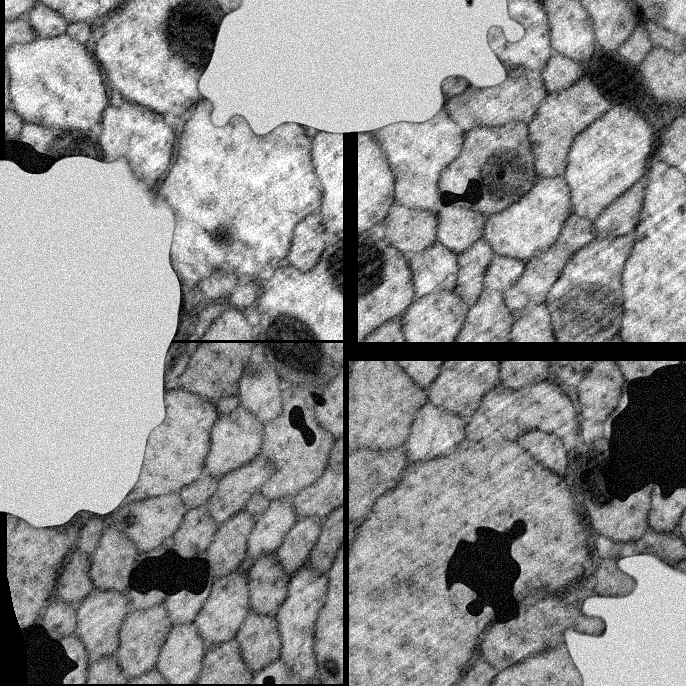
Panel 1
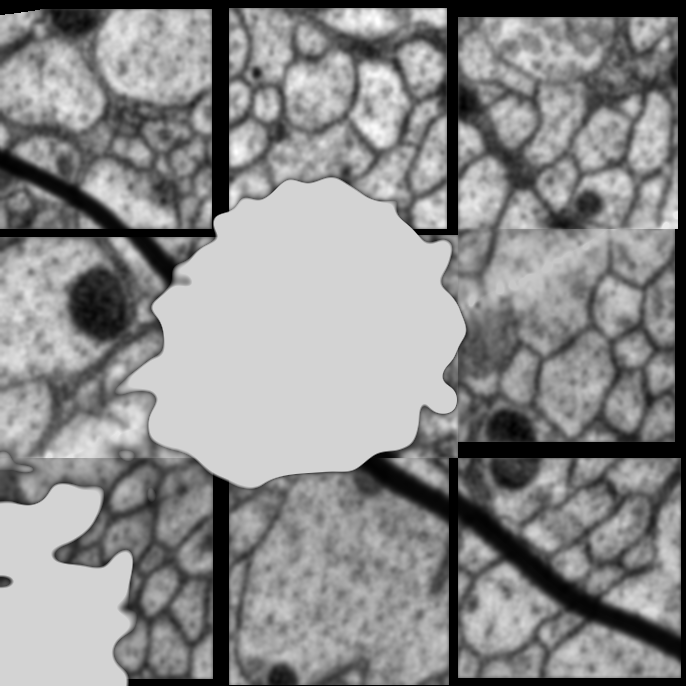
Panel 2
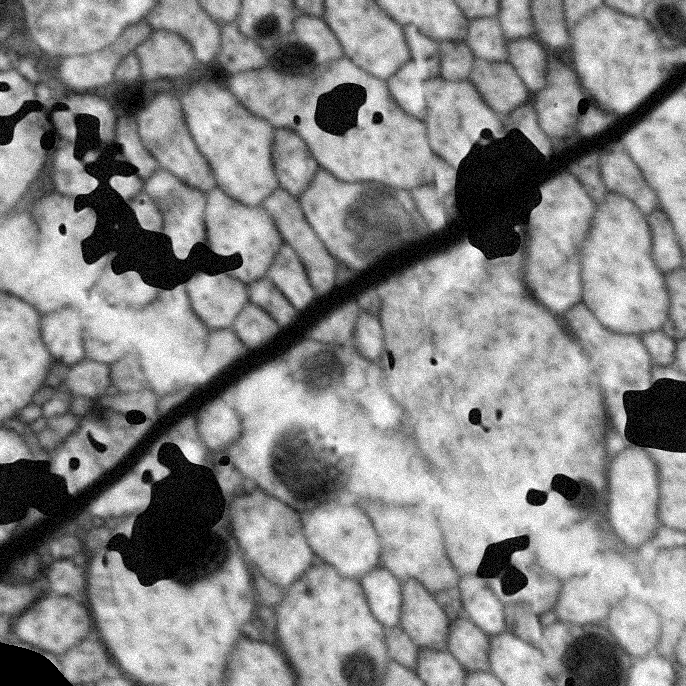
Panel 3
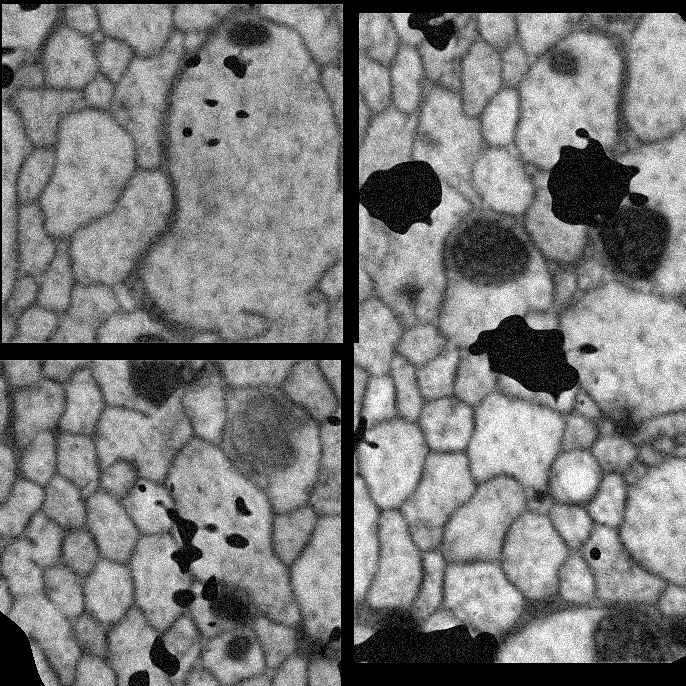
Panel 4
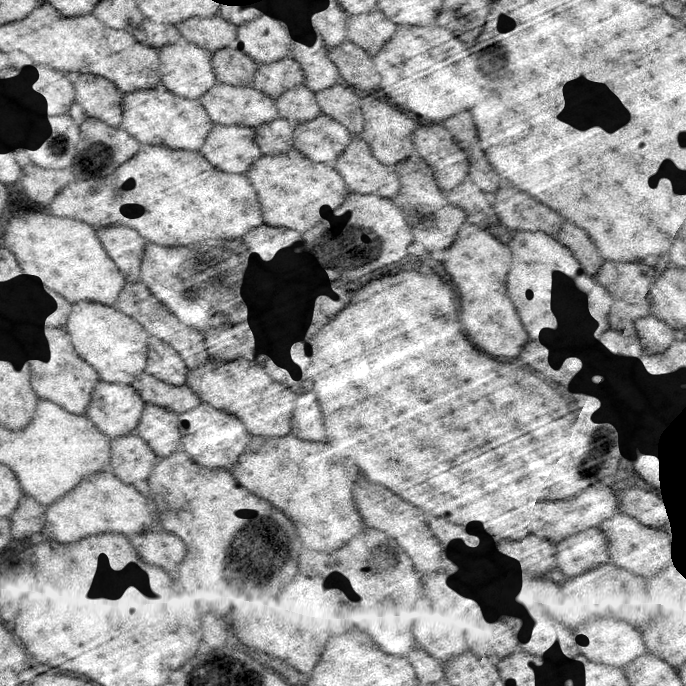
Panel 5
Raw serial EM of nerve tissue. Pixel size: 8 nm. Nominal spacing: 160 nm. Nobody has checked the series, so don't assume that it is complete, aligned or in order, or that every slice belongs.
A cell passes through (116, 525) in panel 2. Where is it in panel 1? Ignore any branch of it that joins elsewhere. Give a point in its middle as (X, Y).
(236, 489)

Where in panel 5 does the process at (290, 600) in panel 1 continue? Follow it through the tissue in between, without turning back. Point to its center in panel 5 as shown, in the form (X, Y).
(552, 517)

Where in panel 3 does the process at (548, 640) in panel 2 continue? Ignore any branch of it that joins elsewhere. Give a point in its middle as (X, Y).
(667, 253)

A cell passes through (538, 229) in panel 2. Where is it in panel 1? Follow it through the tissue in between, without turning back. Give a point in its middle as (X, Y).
(668, 283)

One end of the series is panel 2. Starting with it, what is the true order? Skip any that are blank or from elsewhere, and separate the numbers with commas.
2, 3, 4, 5, 1

